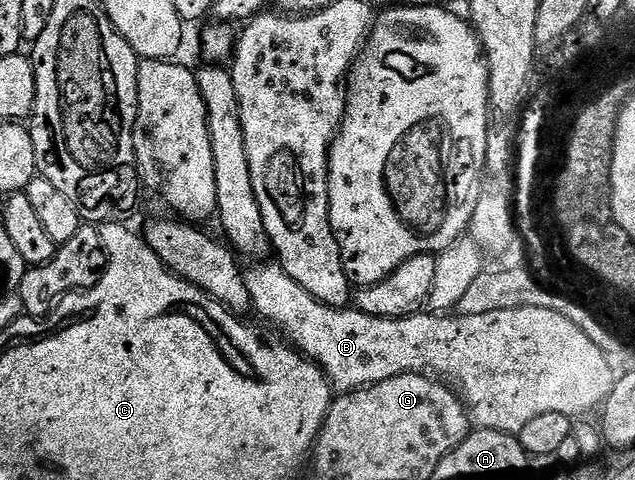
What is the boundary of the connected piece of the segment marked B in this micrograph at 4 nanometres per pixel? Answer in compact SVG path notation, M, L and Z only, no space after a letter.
M258 261L254 268L245 272L246 284L248 285L248 293L250 294L250 302L253 310L259 311L265 322L271 328L277 329L293 346L297 347L306 358L318 364L325 372L327 378L332 380L335 388L341 389L343 392L357 391L359 387L370 387L374 383L386 381L388 377L403 375L409 371L417 371L419 373L429 373L434 377L441 377L443 380L449 381L456 388L461 400L466 404L467 412L475 424L479 428L487 431L504 431L507 433L516 433L520 429L524 429L524 425L528 425L528 421L532 421L535 417L540 417L543 413L564 413L571 417L585 416L585 411L601 408L603 403L609 396L610 391L614 387L616 380L616 372L612 364L611 356L605 355L592 341L592 337L588 337L588 333L584 333L584 329L577 327L572 321L568 321L568 317L564 317L560 313L556 313L552 309L540 309L539 307L521 307L520 309L504 309L496 313L480 313L479 315L460 315L457 313L419 313L417 315L406 315L402 319L390 319L389 317L374 317L363 311L345 307L329 307L320 301L316 301L316 297L312 297L312 293L308 293L308 289L304 289L304 285L300 285L296 281L292 281L292 277L288 277L288 273L282 268L281 263L277 261Z

